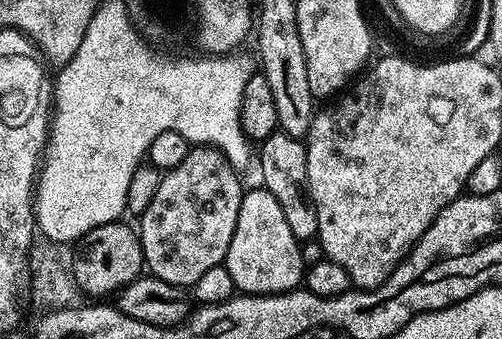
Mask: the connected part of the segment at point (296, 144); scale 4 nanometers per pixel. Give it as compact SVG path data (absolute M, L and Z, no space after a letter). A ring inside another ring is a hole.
M279 130L267 136L258 148L258 164L260 160L259 183L270 194L274 194L278 206L282 206L282 215L294 238L301 242L310 241L318 230L318 214L308 198L308 175L306 174L306 154L308 149L303 139L292 139Z

